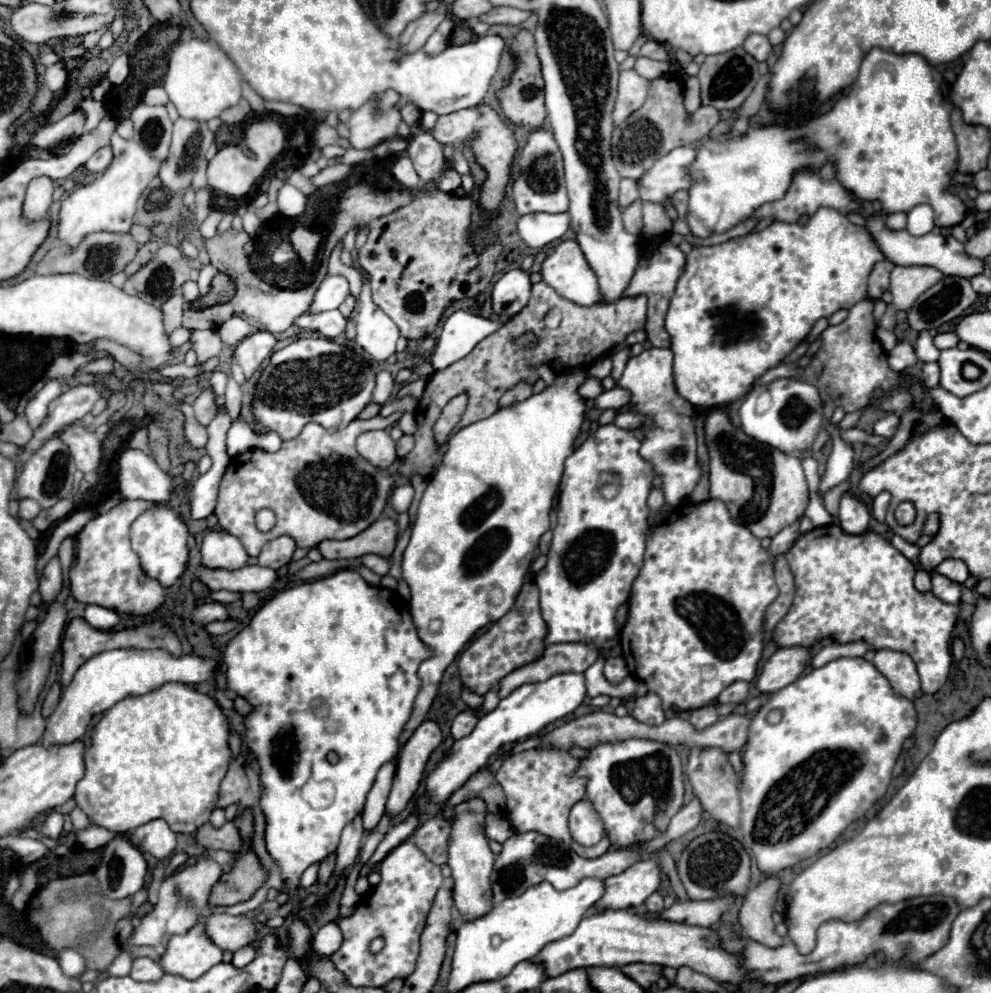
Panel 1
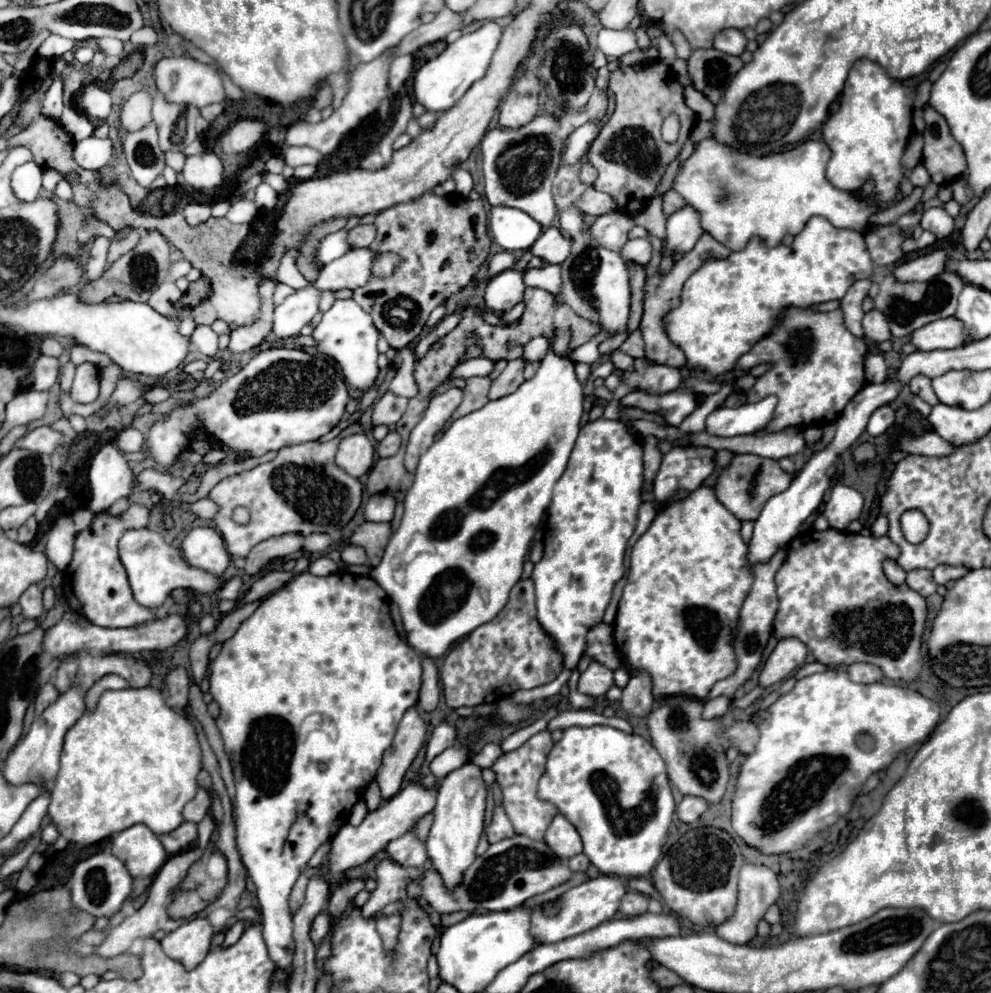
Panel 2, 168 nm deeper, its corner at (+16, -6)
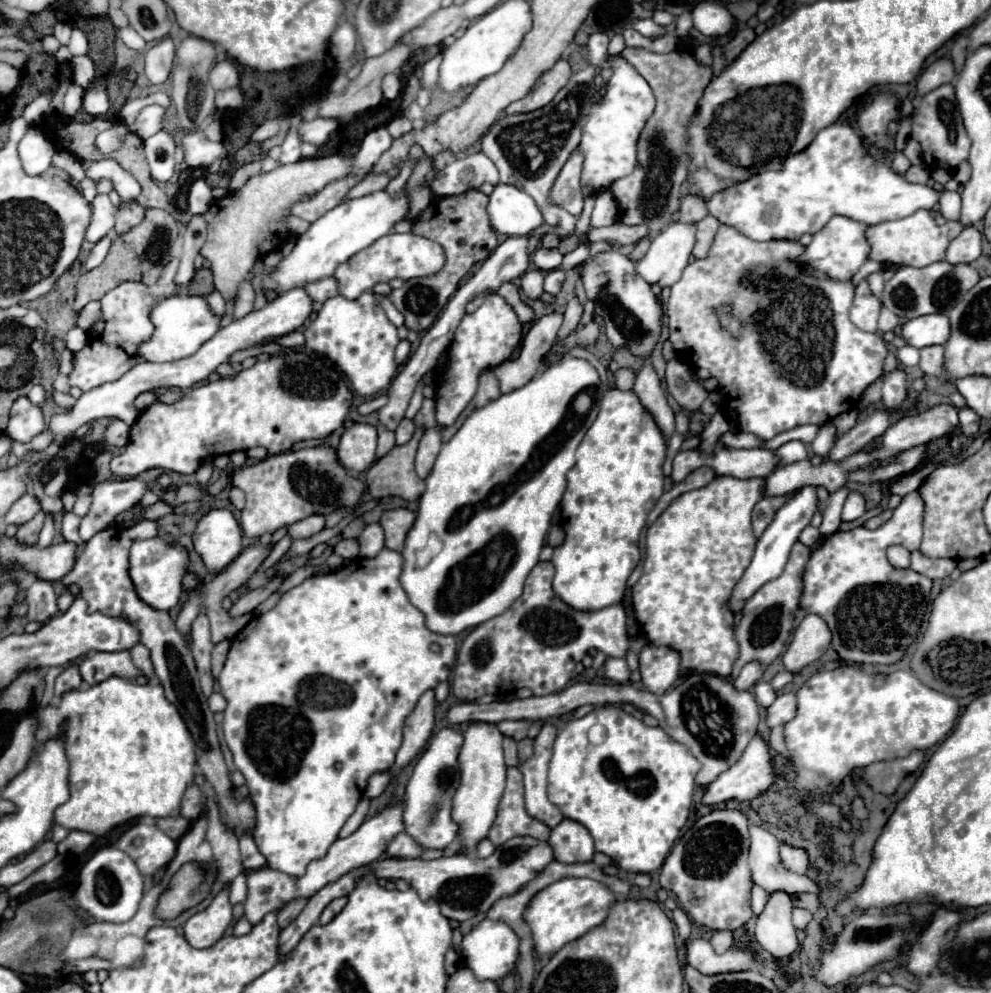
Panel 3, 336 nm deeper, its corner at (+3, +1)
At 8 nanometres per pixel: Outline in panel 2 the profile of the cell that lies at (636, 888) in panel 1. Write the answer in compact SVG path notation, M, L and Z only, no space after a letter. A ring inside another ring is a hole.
M600 875L578 887L568 889L556 899L556 903L560 903L560 911L556 911L556 915L544 915L544 911L536 911L536 915L532 915L532 935L536 935L536 943L556 943L598 927L602 921L614 917L624 893L626 885L622 883L622 879L610 875Z

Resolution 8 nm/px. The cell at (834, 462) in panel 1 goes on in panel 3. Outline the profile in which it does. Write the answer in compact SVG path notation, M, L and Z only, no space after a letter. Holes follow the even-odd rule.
M805 486L801 490L797 490L775 514L775 518L771 520L771 524L767 526L767 530L763 532L763 536L757 540L757 546L755 546L755 552L753 552L753 558L751 558L751 564L747 566L743 578L737 582L735 590L733 590L733 598L731 598L731 608L737 612L743 608L743 604L747 602L749 596L753 596L753 592L757 592L757 588L761 588L765 582L777 578L785 564L787 564L787 558L789 558L789 552L793 548L793 544L797 542L801 530L805 526L809 526L813 514L817 512L817 488L815 486Z

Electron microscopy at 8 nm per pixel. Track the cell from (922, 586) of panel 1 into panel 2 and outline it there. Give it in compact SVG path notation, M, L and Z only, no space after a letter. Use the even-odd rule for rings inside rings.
M884 559L884 573L886 577L894 583L894 585L902 585L904 579L906 579L906 571L894 561L894 559Z

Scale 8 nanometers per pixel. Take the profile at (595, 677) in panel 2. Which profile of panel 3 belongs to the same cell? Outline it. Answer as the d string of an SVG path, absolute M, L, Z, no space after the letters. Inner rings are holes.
M607 658L603 664L603 670L605 670L605 678L611 682L617 682L617 684L629 682L631 672L627 668L625 658Z

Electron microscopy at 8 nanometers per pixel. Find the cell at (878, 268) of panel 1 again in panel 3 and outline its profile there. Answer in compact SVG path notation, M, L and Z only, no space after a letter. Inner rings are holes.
M861 280L855 288L855 300L851 306L851 320L857 328L865 332L877 332L877 318L879 318L881 302L871 294L867 280Z

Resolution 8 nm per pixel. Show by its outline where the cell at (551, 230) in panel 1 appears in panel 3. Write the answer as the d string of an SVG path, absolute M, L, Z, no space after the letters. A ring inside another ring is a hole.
M497 184L489 196L487 212L493 228L507 236L529 236L543 226L535 200L515 186Z

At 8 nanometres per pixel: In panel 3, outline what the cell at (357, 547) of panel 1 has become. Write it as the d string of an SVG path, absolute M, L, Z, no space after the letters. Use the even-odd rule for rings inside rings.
M399 508L399 510L387 510L381 514L381 528L385 530L385 546L389 550L401 550L405 542L405 534L413 526L415 512Z

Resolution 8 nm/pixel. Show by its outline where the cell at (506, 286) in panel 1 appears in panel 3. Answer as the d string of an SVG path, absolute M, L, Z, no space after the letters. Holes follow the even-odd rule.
M527 270L519 282L521 292L531 300L539 298L543 294L543 278L545 278L545 274L541 270Z

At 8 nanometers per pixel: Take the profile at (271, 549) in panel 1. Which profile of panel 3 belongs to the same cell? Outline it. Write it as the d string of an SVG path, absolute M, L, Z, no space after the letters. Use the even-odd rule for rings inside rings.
M309 516L305 520L299 520L297 524L291 524L287 534L297 540L297 538L309 538L313 534L319 534L325 528L325 518L323 516Z

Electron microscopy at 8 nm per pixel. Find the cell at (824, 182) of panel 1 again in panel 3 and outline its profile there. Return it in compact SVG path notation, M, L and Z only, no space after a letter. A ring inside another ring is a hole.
M831 124L823 128L805 150L785 158L781 164L781 170L765 170L765 172L753 174L751 178L737 182L735 186L727 186L715 192L709 200L705 200L705 204L709 214L715 216L721 224L735 228L739 234L751 240L767 242L767 240L799 240L807 232L815 234L835 214L847 216L865 226L873 226L885 220L905 218L921 208L933 210L937 200L939 200L939 192L935 192L933 188L925 184L911 184L903 176L893 172L885 162L873 158L863 148L861 138L851 126Z

